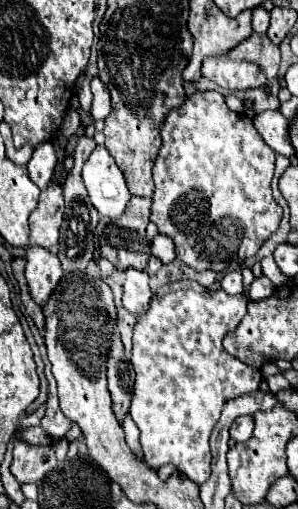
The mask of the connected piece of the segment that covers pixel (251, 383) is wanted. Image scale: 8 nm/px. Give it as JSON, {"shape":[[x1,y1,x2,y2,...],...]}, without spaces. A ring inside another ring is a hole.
{"shape":[[174,281,160,287,152,295,148,311,138,317,134,325,134,347,130,357,136,373,130,415,140,429,142,453,152,469,174,463,182,473,200,485,206,481,206,477,210,477,208,439,220,417,222,405,226,399,234,399,242,393,252,393,258,389,262,379,262,373,258,369,252,369,242,361,230,357,222,347,222,339,232,333,246,315,246,305,246,295,228,295,222,289,206,291,206,287,194,281]]}

